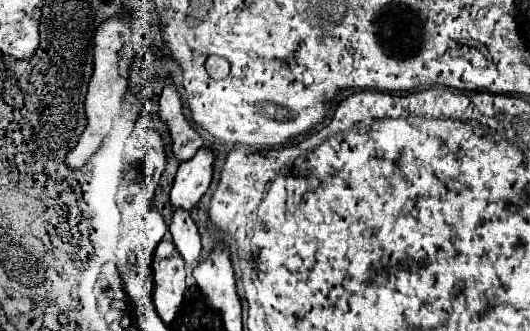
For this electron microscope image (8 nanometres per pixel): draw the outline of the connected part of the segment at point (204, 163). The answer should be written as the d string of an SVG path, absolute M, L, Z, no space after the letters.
M201 147L193 159L183 161L175 175L171 189L171 207L191 211L203 193L209 189L213 175L213 153L211 149Z

